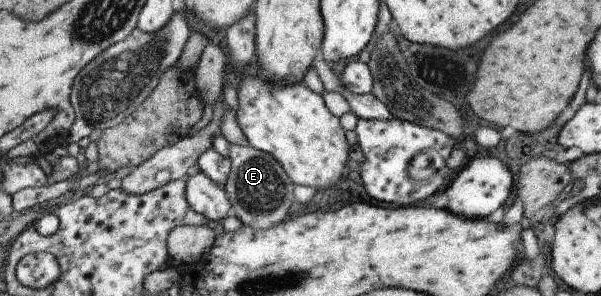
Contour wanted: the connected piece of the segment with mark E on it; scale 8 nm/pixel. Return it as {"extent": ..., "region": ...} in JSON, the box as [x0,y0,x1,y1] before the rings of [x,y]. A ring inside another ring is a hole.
{"extent":[223,144,295,230],"region":[[[230,144],[228,155],[232,170],[223,186],[232,201],[234,214],[244,225],[251,225],[260,230],[284,222],[291,215],[289,209],[295,203],[295,184],[277,158],[251,144]]]}

